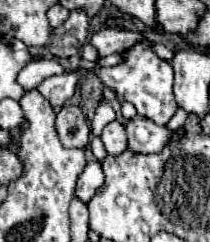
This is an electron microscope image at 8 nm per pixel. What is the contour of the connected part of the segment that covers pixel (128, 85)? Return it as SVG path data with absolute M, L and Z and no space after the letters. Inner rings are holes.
M148 42L136 44L134 48L124 52L124 62L114 68L100 68L98 70L100 80L104 86L114 90L120 98L132 102L138 110L138 116L150 118L152 122L158 122L160 126L168 124L168 120L174 116L178 104L172 94L172 68L166 60L160 60L150 48Z

